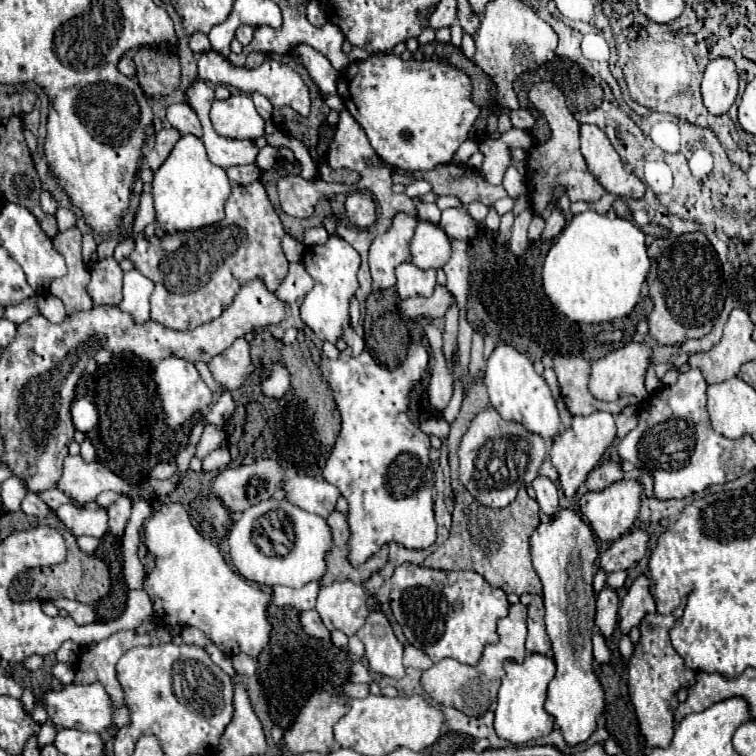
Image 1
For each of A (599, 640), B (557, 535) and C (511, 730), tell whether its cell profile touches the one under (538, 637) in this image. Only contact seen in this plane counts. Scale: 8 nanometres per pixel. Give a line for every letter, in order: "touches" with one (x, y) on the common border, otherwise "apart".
A: apart
B: touches (545, 625)
C: touches (539, 652)

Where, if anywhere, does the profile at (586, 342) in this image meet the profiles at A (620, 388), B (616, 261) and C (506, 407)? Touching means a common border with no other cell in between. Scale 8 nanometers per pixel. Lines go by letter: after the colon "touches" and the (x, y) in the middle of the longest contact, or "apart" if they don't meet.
A: touches (601, 357)
B: touches (542, 281)
C: touches (517, 349)

